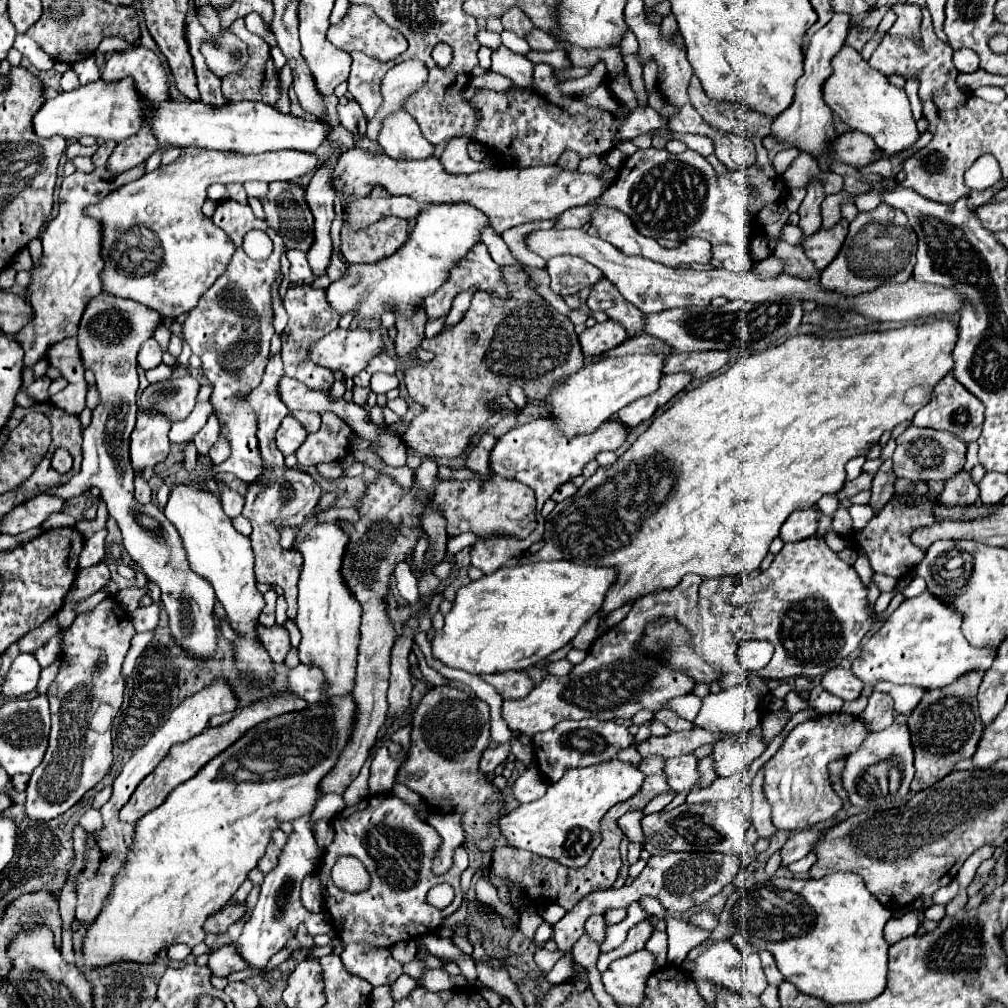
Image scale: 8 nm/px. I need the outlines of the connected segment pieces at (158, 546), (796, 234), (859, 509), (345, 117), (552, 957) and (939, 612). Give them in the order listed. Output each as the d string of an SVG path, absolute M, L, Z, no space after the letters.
M101 293L99 297L91 299L81 323L79 323L79 351L83 359L83 367L91 369L97 379L97 391L101 397L101 403L95 407L89 427L83 431L83 465L81 471L71 477L65 485L57 485L49 495L59 495L65 499L77 497L90 486L101 489L101 497L107 503L109 515L117 521L121 533L123 533L123 545L131 559L143 569L149 581L153 581L161 589L161 601L165 605L165 611L169 615L169 629L171 637L177 641L181 649L185 649L197 663L211 663L217 651L217 639L219 639L219 625L215 621L213 605L215 605L215 593L209 581L205 577L197 577L193 569L189 569L189 561L185 557L185 547L181 545L181 537L177 529L169 523L169 519L159 511L153 503L139 505L133 499L133 467L129 463L129 435L135 427L135 415L137 415L137 387L139 387L139 375L137 375L137 353L141 345L153 335L153 329L159 325L161 315L155 309L145 309L145 305L139 305L137 301L129 301L123 297L113 297L111 293Z
M785 225L781 231L781 239L785 239L791 245L799 245L803 241L803 233L801 227L793 227L793 225Z
M851 505L849 513L851 513L851 519L853 519L853 531L859 531L861 527L865 527L869 517L873 517L871 505Z
M349 101L347 105L337 105L337 113L339 113L339 121L345 129L349 129L351 133L359 133L359 135L365 133L367 119L355 101Z
M537 947L533 953L533 959L541 971L551 971L553 965L559 961L559 953L549 953L545 947Z
M921 593L905 599L883 627L863 645L861 655L853 661L851 671L865 683L873 685L879 679L897 685L917 685L923 689L941 689L957 677L971 671L987 671L995 659L993 649L977 649L965 641L961 633L961 613L945 605L933 593Z

